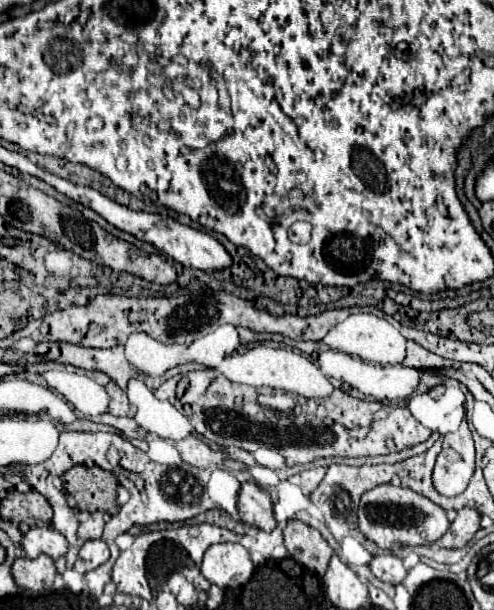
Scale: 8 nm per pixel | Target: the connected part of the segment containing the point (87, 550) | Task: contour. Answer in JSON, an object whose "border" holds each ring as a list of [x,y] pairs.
{"border":[[[102,538],[100,540],[88,540],[80,548],[80,554],[78,554],[74,568],[78,572],[88,572],[88,570],[94,570],[96,566],[104,564],[108,558],[110,558],[110,550]]]}

